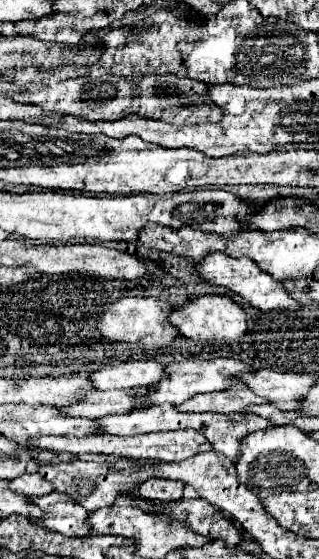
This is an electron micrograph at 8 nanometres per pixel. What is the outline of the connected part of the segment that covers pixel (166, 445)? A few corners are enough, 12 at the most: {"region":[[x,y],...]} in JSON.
{"region":[[193,429],[133,437],[39,437],[55,453],[183,461],[211,449]]}

